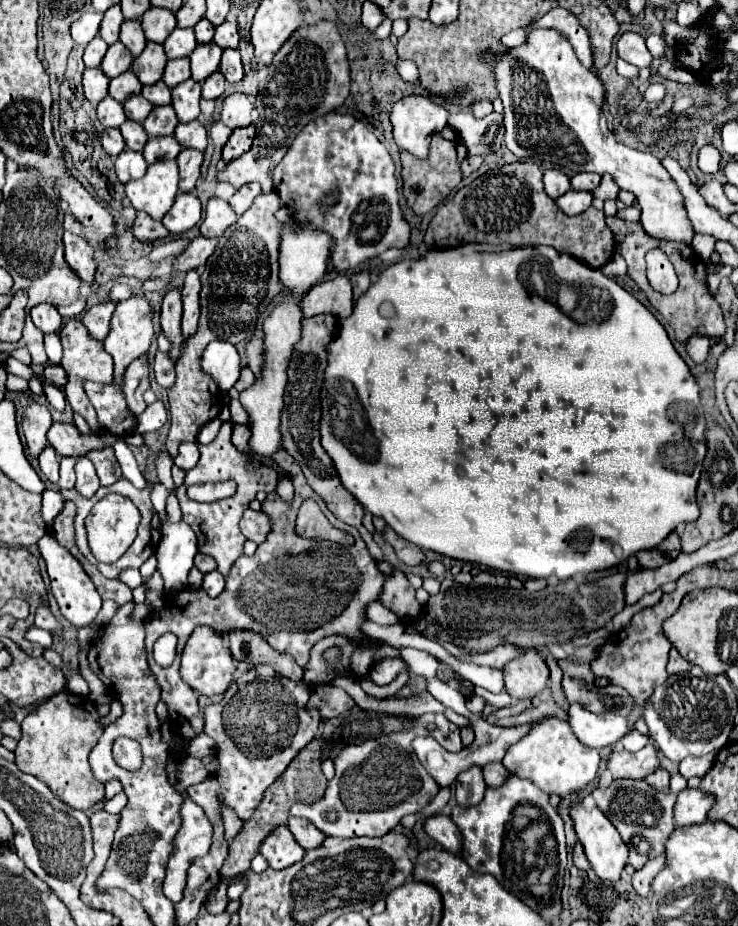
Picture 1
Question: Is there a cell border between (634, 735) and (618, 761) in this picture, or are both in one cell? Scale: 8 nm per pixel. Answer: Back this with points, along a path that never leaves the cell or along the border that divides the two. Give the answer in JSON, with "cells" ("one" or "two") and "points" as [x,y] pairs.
{"cells":"two","points":[[617,745],[623,748],[624,750],[627,750],[628,752],[638,752],[639,750],[642,750],[644,747],[650,746]]}

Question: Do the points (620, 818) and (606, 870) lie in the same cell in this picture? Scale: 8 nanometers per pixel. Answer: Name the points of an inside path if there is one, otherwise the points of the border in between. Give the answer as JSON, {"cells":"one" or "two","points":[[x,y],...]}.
{"cells":"two","points":[[596,807],[607,816],[611,824],[615,826],[617,832],[621,835],[623,842],[629,847],[628,863]]}

